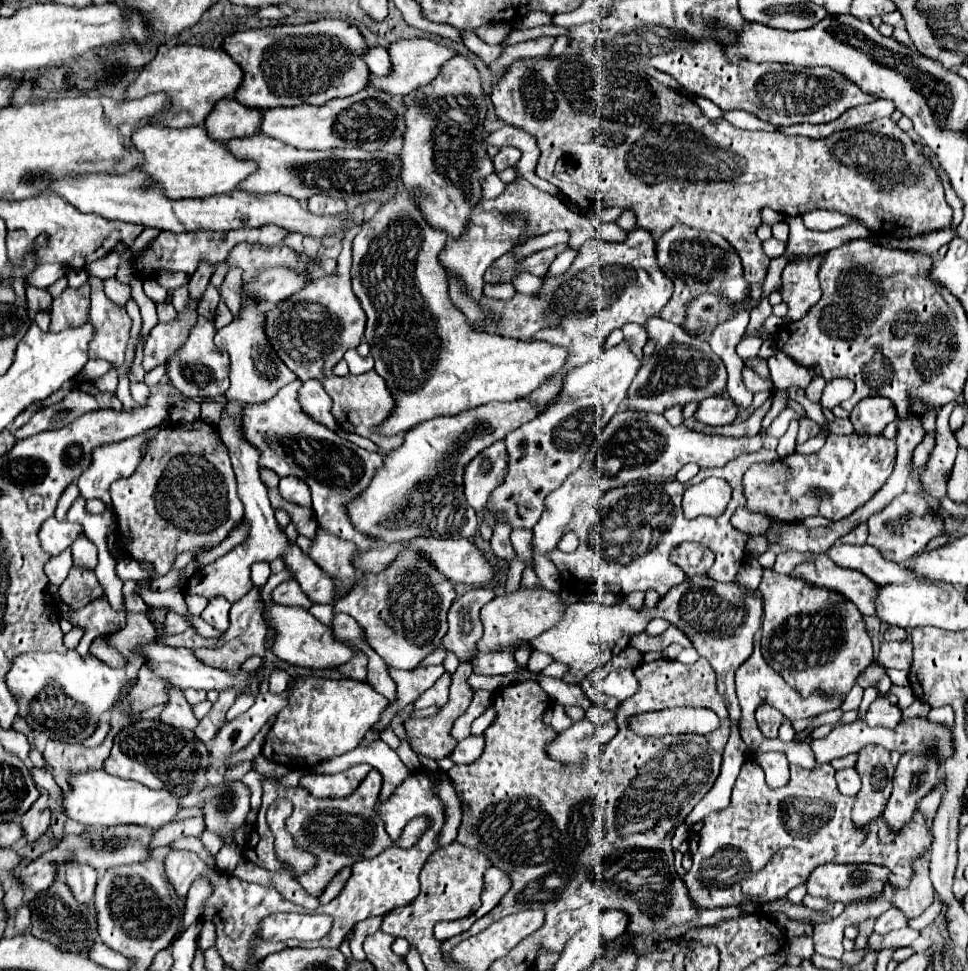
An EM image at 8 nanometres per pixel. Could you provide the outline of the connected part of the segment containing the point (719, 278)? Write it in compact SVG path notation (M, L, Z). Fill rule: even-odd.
M676 223L656 241L656 261L658 267L674 283L674 295L662 311L662 319L672 321L676 325L682 325L686 319L686 303L690 303L702 293L720 293L730 299L730 303L742 303L748 297L750 283L744 279L740 257L734 247L718 233L708 233Z

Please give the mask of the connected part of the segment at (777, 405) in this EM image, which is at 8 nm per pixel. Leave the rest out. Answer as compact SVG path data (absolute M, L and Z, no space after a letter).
M778 390L775 393L773 398L771 407L767 414L764 416L764 421L762 421L762 429L760 429L760 433L758 435L764 435L764 431L770 427L770 423L772 423L772 419L775 419L782 409L787 407L788 395L785 390Z

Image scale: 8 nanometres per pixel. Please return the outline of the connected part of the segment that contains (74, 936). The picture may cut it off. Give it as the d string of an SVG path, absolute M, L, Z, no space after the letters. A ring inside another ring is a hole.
M60 877L54 879L54 883L50 885L48 891L42 891L38 901L34 901L34 899L30 901L30 911L32 911L30 933L36 939L50 941L52 945L56 945L62 951L88 955L88 951L94 947L94 941L98 937L98 923L96 923L94 907L86 907L86 905L78 903L74 899L70 887ZM38 901L42 907L38 907Z

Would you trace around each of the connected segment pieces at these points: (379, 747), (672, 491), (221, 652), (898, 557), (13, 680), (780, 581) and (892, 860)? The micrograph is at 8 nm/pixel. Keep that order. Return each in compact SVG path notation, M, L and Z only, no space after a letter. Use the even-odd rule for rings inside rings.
M380 739L368 747L356 747L350 753L344 753L336 759L328 759L324 763L318 763L312 771L336 773L336 771L344 771L344 769L358 763L364 763L364 761L370 763L376 771L380 771L380 775L384 777L380 801L388 801L390 795L396 791L396 787L412 775L412 771L400 761L396 751L390 749L386 743L382 743Z
M760 449L756 453L740 455L720 469L702 469L692 481L704 481L708 477L724 479L732 485L732 501L720 517L696 517L686 519L682 513L682 495L690 483L666 481L664 485L624 485L612 489L604 495L604 503L598 507L598 521L592 525L592 535L582 537L574 553L562 553L552 549L548 559L558 567L562 583L566 589L574 591L580 597L586 597L594 591L612 591L616 595L628 595L632 591L646 593L654 589L664 597L674 585L686 581L684 571L670 563L668 555L676 543L682 541L700 541L714 551L716 563L708 571L708 577L714 581L730 583L734 581L736 571L744 563L744 545L746 535L730 525L730 517L738 507L744 507L742 495L742 473L752 463L774 463L778 459L776 451Z
M254 587L244 599L240 599L238 603L232 605L232 609L230 609L230 629L220 639L206 639L206 637L198 635L194 629L186 629L184 633L170 635L170 637L162 639L162 643L172 645L172 647L188 647L206 665L216 667L216 669L226 669L230 673L238 673L244 659L248 659L250 655L264 655L266 653L266 647L264 647L266 627L264 627L264 619L260 617L260 609L262 609L260 589Z
M908 493L896 497L884 511L872 515L866 523L870 533L866 543L876 547L884 555L884 559L894 563L904 563L906 559L924 551L928 541L942 533L942 521L930 515L926 499L922 495L908 495Z
M124 581L125 609L128 611L127 624L124 629L108 635L108 643L116 647L126 657L126 667L112 669L100 659L96 659L92 653L78 655L76 651L66 653L22 653L14 659L12 669L8 671L8 687L16 695L20 703L20 717L30 719L30 727L34 731L46 731L50 739L64 741L64 743L82 743L88 739L100 721L100 715L106 713L120 697L122 689L128 687L138 677L138 669L144 663L144 657L140 653L143 647L156 637L156 631L152 631L152 623L140 615L144 611L146 603L142 597L132 595L136 583Z
M764 569L758 591L764 601L762 655L768 665L802 695L808 695L812 689L846 695L858 673L874 659L862 613L846 599L840 599L840 595L808 587L770 569Z
M744 763L736 783L734 783L734 789L732 789L732 797L730 797L730 805L722 811L716 811L716 813L710 813L706 815L702 821L698 821L692 831L690 831L690 837L688 837L688 845L690 845L690 855L692 855L692 867L682 875L682 881L688 889L688 895L690 895L690 901L692 901L692 907L696 909L714 909L714 907L732 907L732 905L740 905L740 903L756 903L756 905L764 905L764 903L772 903L776 899L784 899L788 895L790 889L806 883L806 877L814 871L814 867L822 865L822 863L872 863L872 865L880 865L880 867L886 867L889 874L889 881L894 887L906 887L910 881L908 877L912 877L912 867L910 867L910 859L914 859L916 855L922 855L932 843L928 831L926 831L926 825L924 825L924 819L922 819L922 813L916 811L916 817L912 819L912 823L908 823L908 827L904 827L904 831L900 831L900 835L888 835L888 831L884 831L884 819L878 819L876 823L872 823L872 827L868 827L868 831L856 831L856 825L852 823L852 799L854 797L846 797L838 791L836 787L836 779L834 779L834 769L830 765L824 765L824 767L818 767L818 769L802 769L798 765L790 765L790 781L786 787L782 789L770 789L764 781L764 771L752 763Z

